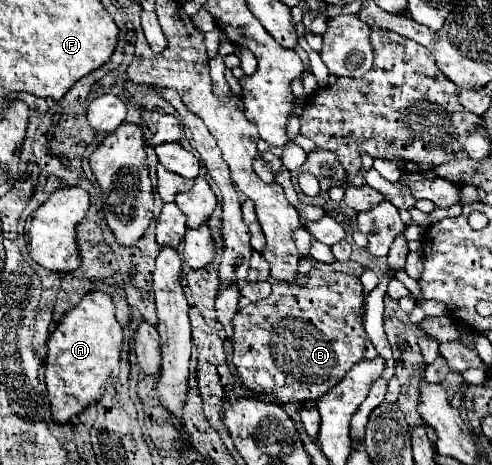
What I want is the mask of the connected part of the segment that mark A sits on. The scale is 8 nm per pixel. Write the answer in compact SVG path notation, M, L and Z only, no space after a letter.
M88 292L82 302L70 310L48 338L46 388L56 424L66 424L104 394L108 378L120 372L122 326L114 316L114 302L106 292Z

